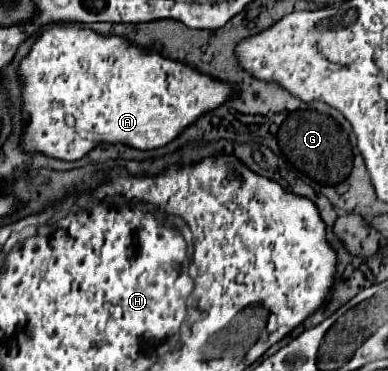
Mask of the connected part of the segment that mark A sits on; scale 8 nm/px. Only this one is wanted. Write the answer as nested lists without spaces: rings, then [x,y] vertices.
[[[57,25],[55,29],[43,31],[31,53],[23,59],[19,73],[23,81],[23,107],[29,113],[29,127],[21,139],[23,147],[67,161],[81,159],[103,141],[127,143],[135,149],[163,147],[201,117],[201,113],[215,109],[231,97],[227,83],[193,73],[187,65],[177,65],[161,57],[161,53],[141,53],[141,49],[133,49],[133,45],[121,37],[103,37],[90,28],[78,26]]]

